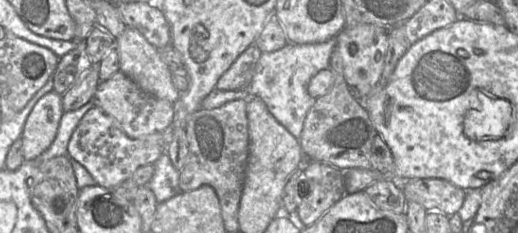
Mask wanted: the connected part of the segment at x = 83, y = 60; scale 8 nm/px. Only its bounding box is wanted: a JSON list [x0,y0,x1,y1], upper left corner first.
[53,45,92,95]

